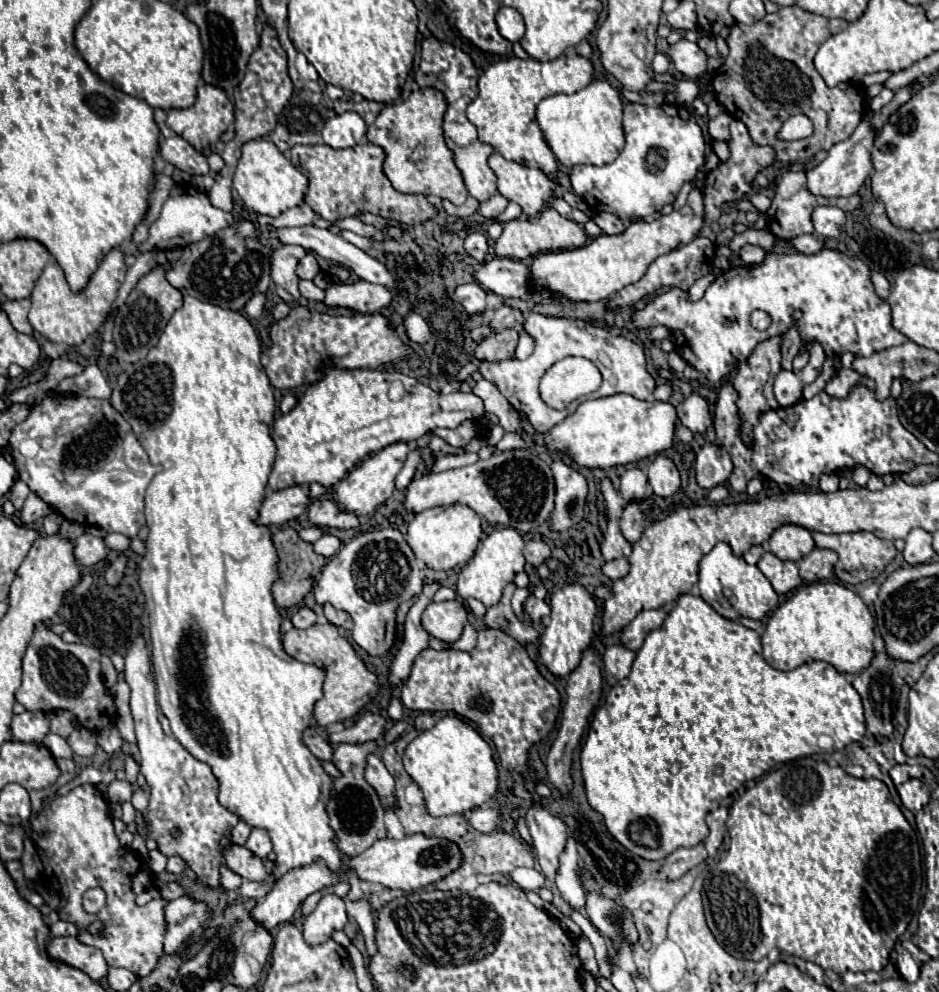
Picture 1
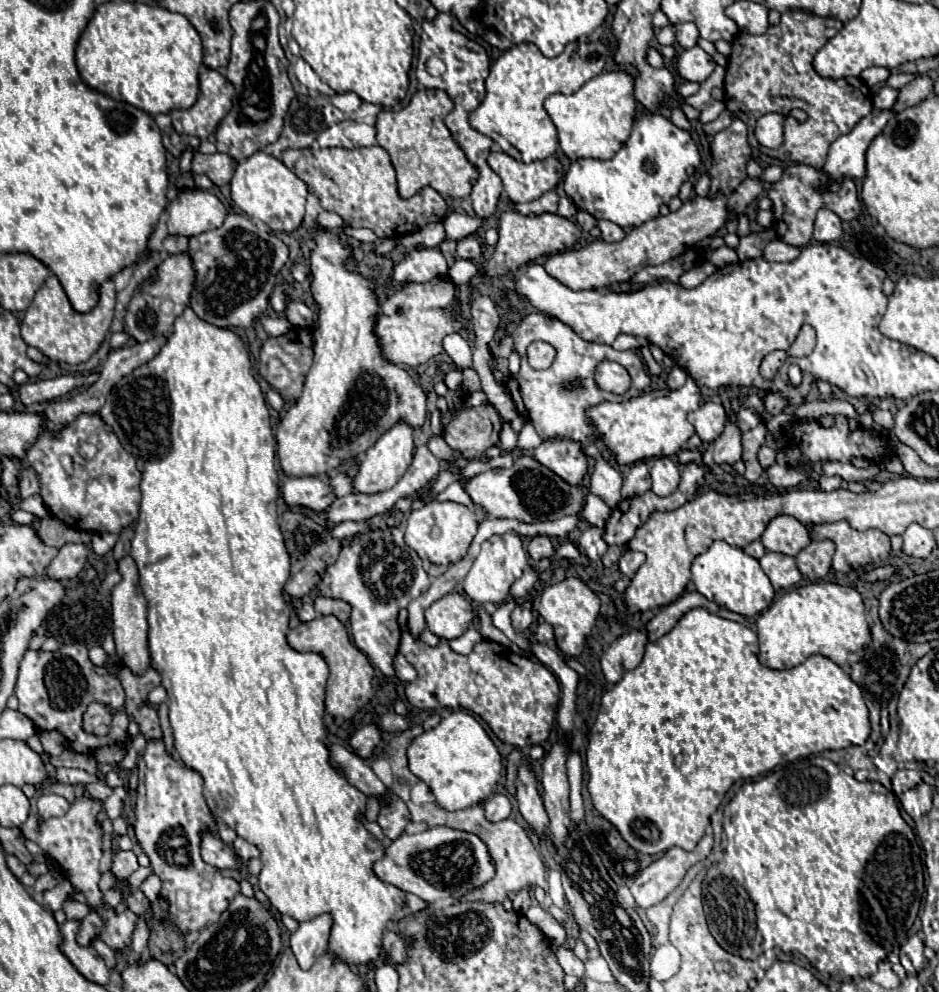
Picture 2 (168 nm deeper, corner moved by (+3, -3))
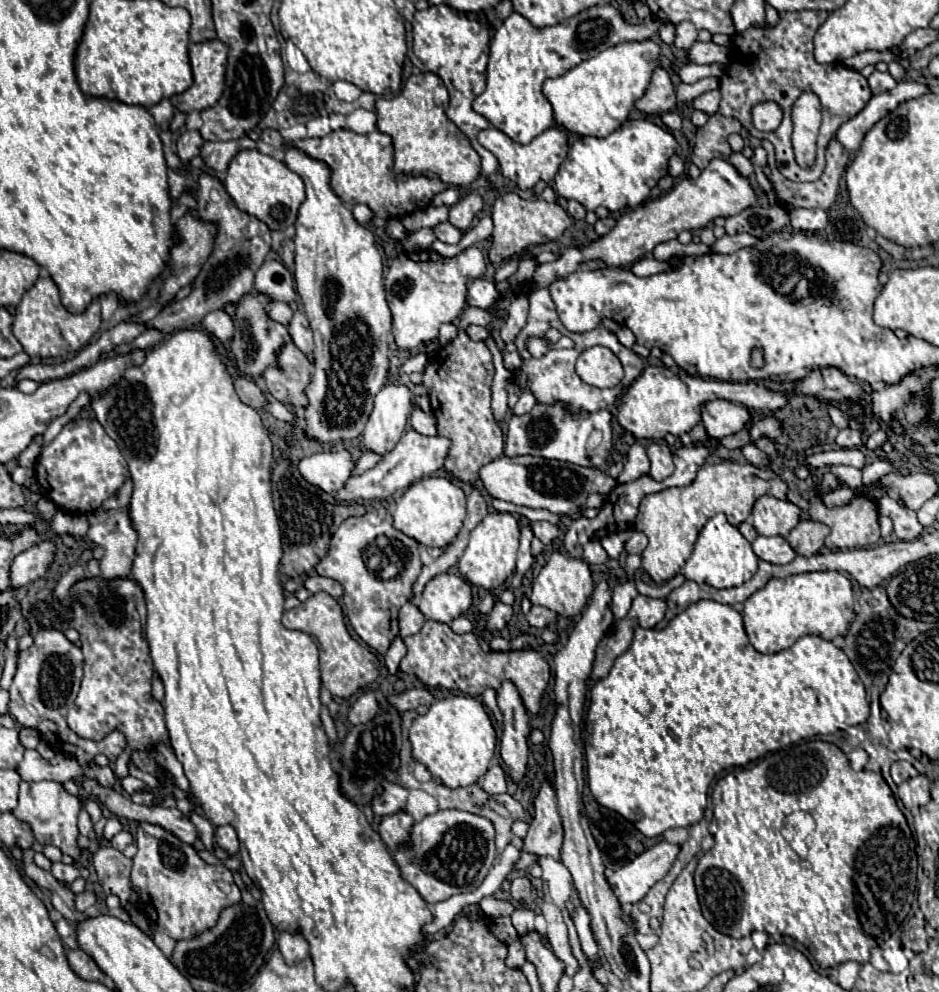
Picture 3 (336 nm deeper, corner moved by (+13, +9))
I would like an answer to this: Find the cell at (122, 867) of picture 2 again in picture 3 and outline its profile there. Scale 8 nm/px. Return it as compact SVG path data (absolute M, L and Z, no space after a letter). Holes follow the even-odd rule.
M122 830L122 832L118 832L118 834L110 840L110 846L122 852L130 842L132 842L132 834L130 834L128 830Z

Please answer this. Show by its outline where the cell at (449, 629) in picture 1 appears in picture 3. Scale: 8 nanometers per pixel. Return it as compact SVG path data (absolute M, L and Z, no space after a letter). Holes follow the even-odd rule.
M456 574L434 576L416 606L428 620L450 624L454 618L462 616L472 604L472 592L464 578Z

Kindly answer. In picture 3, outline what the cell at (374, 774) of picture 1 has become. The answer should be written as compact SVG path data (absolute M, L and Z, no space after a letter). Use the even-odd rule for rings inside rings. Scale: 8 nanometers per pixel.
M400 810L398 814L382 818L378 832L380 832L380 836L386 842L390 852L394 852L400 844L408 842L408 830L412 824L414 824L414 820L406 810Z

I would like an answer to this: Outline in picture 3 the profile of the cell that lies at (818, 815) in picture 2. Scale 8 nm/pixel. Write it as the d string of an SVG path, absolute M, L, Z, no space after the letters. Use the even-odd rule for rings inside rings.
M808 740L808 742L792 744L792 746L788 746L788 748L782 748L782 750L774 752L774 754L766 754L766 756L764 756L758 764L754 764L752 768L736 768L736 770L732 770L730 774L726 774L724 778L720 778L720 780L716 781L703 819L708 821L709 834L706 836L712 836L714 844L712 844L712 850L704 850L702 844L704 844L704 838L706 838L706 836L703 837L701 841L701 850L703 855L702 858L700 857L700 860L698 860L698 866L696 866L696 872L694 872L694 880L696 880L696 890L698 890L698 894L702 894L700 904L704 906L704 914L706 914L706 918L708 918L710 924L714 924L714 894L712 894L714 888L712 888L712 884L716 884L716 926L714 926L714 928L716 928L718 932L726 934L726 936L732 936L732 938L746 938L746 936L750 936L750 932L754 932L754 930L764 930L764 932L768 932L768 934L774 930L774 932L780 932L782 936L790 936L790 938L798 940L802 946L806 946L806 948L810 950L810 954L814 956L814 960L818 962L820 968L832 968L832 966L838 966L838 964L848 962L848 960L864 964L864 962L870 960L870 948L878 946L878 938L880 938L880 934L882 934L884 938L892 936L892 934L902 926L902 920L904 920L906 914L910 912L910 904L912 904L912 900L914 900L914 890L916 890L916 842L914 842L912 832L910 832L910 828L908 828L908 824L906 824L906 818L904 818L904 814L900 812L900 808L898 808L898 804L896 804L896 800L894 800L894 794L892 794L890 786L886 784L886 780L882 778L882 774L876 774L876 772L870 772L870 770L854 772L854 770L850 768L846 756L842 754L842 750L836 748L834 744L828 744L828 742L822 742L822 740ZM704 870L710 870L712 884L704 884Z

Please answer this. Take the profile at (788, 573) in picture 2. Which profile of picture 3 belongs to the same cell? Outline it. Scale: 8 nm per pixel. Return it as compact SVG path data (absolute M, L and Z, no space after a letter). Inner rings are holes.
M758 536L752 542L752 550L754 554L770 564L788 564L794 560L794 550L790 548L790 544L782 538L782 536Z

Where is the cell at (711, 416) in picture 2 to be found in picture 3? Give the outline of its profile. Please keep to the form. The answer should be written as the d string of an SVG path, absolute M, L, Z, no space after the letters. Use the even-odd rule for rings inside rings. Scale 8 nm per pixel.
M710 400L700 406L700 418L708 436L720 440L724 436L740 432L748 422L748 408L728 402L728 400Z

